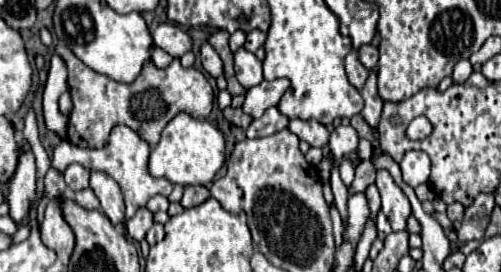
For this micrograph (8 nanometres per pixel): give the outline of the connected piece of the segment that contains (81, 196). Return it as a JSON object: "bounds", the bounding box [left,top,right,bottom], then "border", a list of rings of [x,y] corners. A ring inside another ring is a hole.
{"bounds":[74,189,100,209],"border":[[[84,189],[84,191],[76,191],[74,193],[74,201],[86,209],[100,209],[100,201],[96,199],[92,189]]]}

